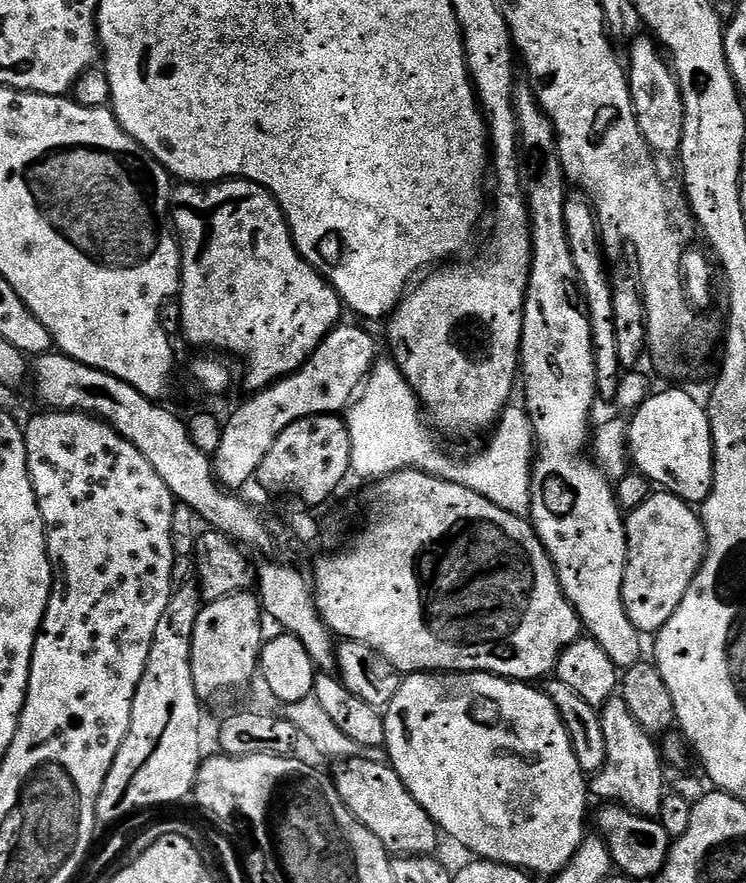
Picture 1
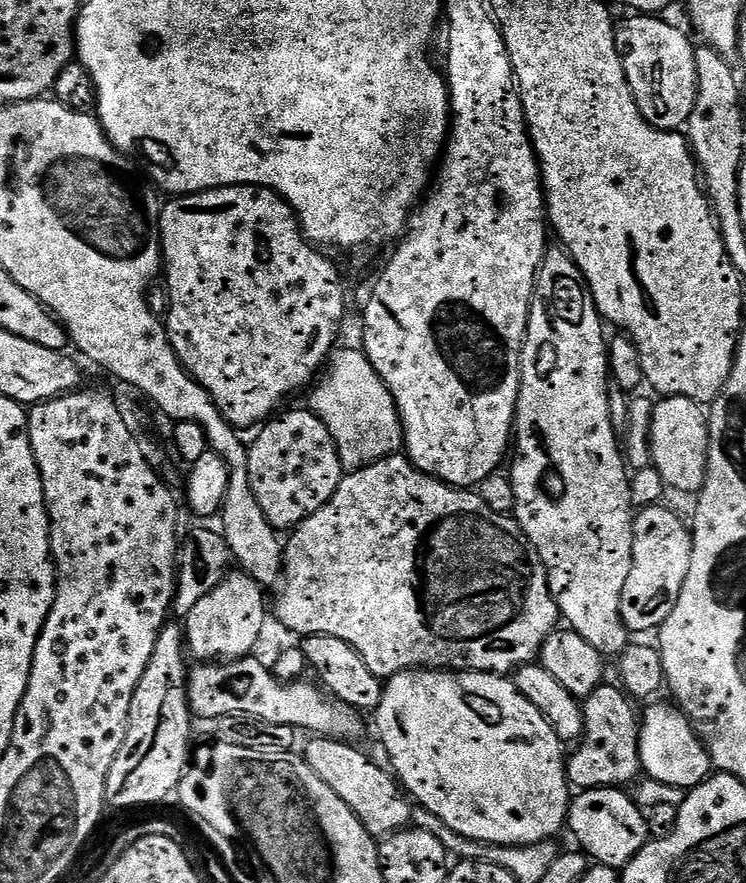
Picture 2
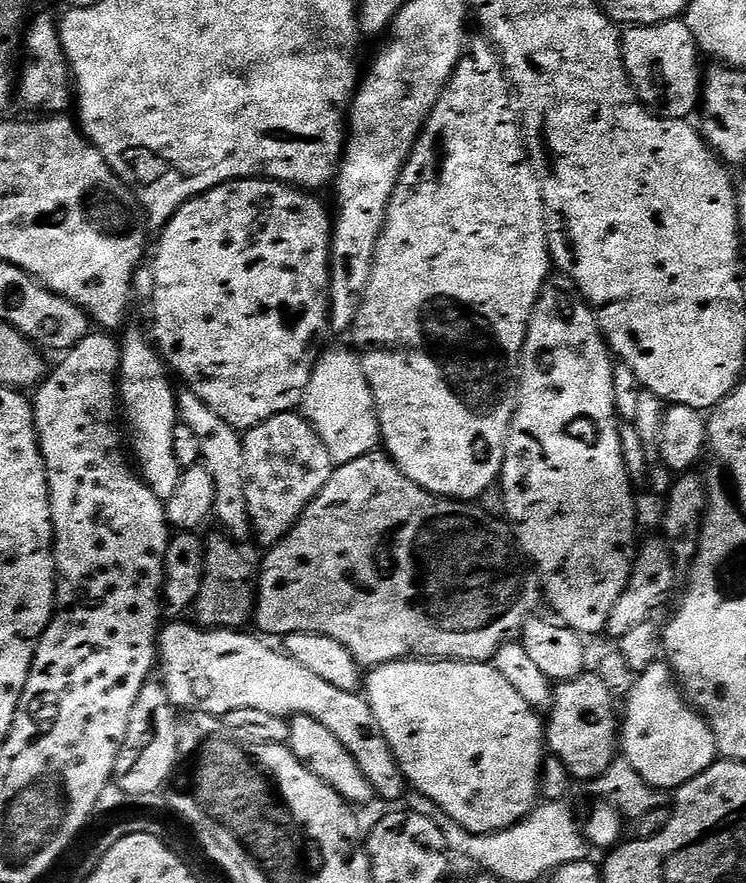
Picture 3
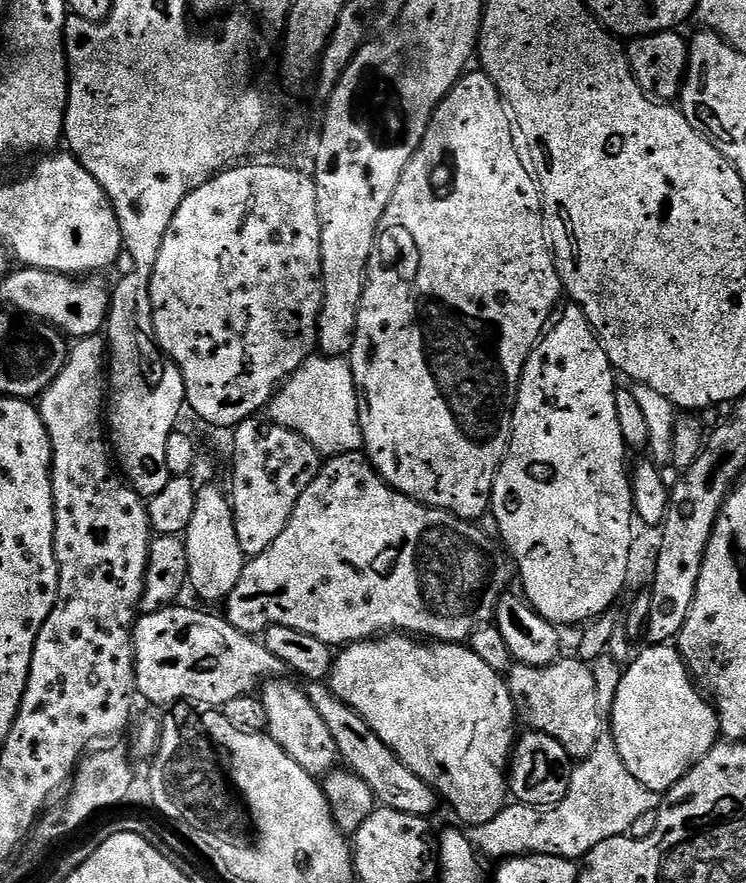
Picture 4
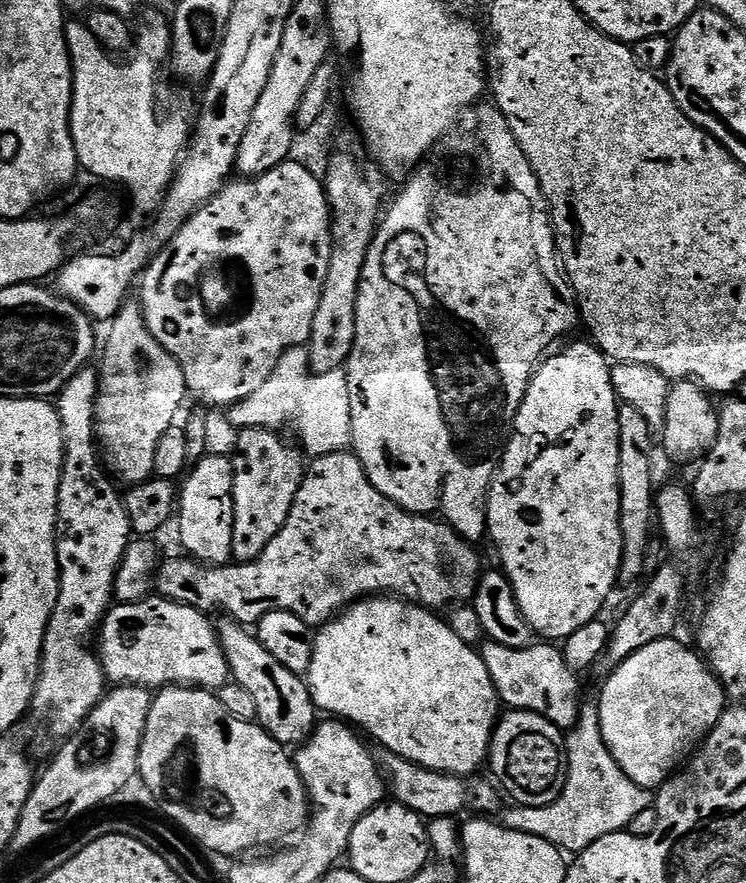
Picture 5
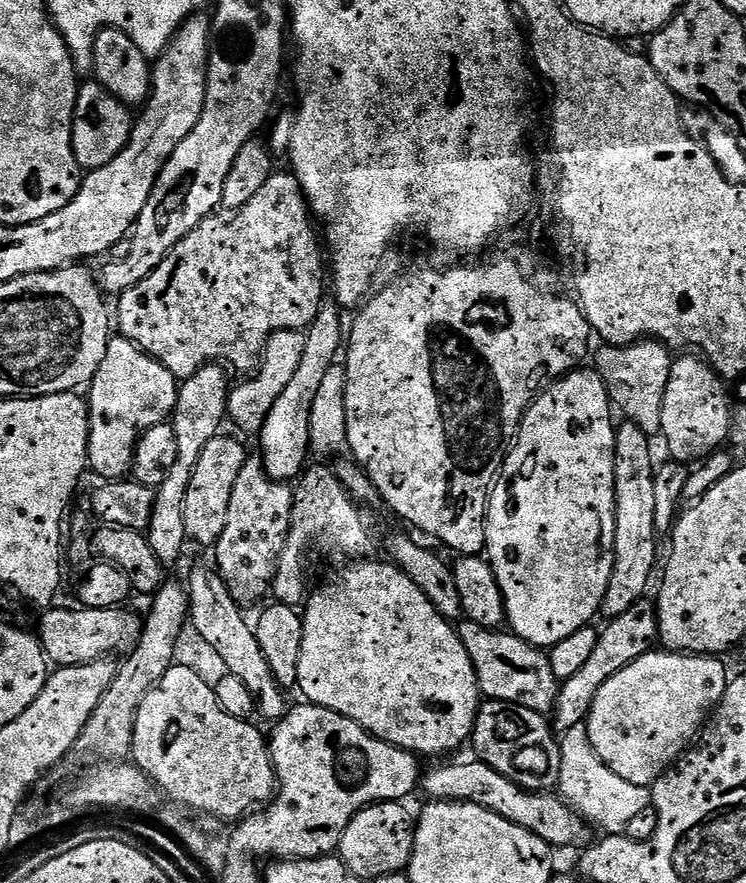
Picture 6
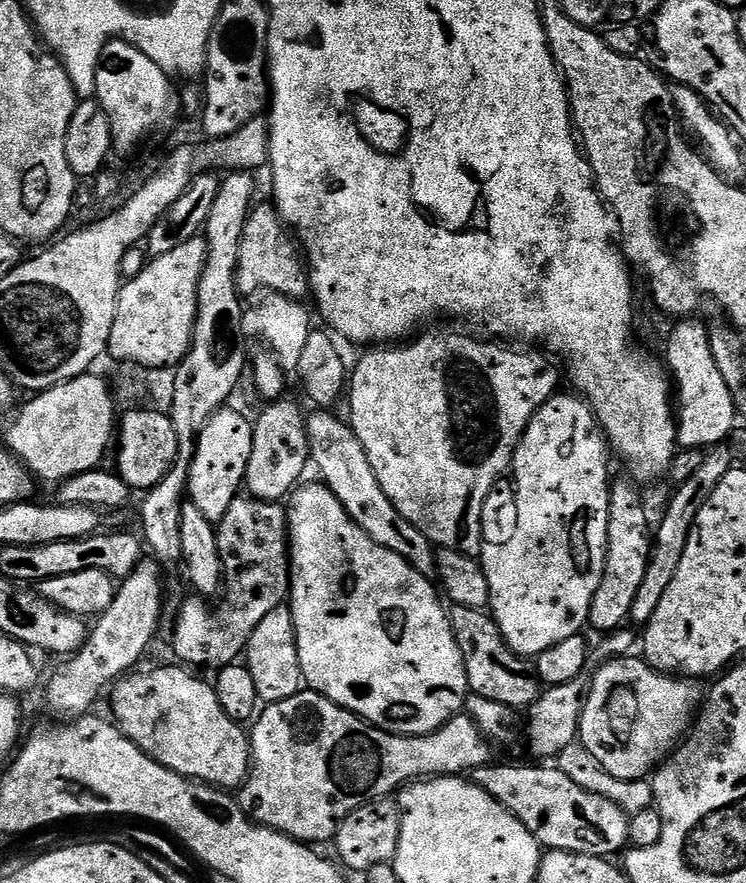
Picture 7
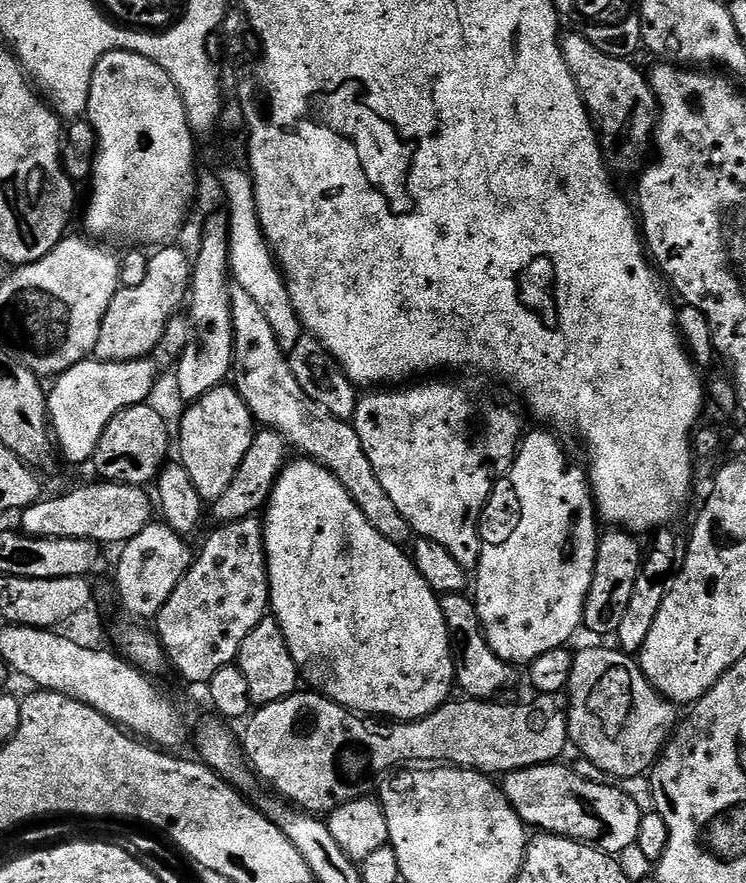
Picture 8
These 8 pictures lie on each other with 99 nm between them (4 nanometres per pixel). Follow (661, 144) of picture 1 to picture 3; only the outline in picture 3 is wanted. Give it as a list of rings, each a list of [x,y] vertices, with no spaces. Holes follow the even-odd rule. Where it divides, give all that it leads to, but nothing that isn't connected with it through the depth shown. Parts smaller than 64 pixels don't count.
[[[679,19],[668,20],[662,24],[631,25],[621,33],[621,48],[624,66],[636,91],[637,99],[649,111],[655,112],[665,120],[689,119],[695,108],[697,111],[702,96],[702,67],[700,68],[698,64],[700,51],[685,21]]]

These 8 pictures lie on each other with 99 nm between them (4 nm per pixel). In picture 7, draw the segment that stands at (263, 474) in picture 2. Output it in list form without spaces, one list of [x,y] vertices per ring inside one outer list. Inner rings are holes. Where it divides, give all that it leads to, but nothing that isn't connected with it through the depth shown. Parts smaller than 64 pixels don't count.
[[[236,499],[216,524],[216,537],[224,571],[221,604],[216,612],[211,612],[207,599],[195,598],[186,601],[176,616],[172,648],[180,659],[177,661],[188,666],[223,666],[239,661],[247,649],[250,634],[254,634],[254,626],[258,626],[270,610],[281,607],[290,596],[288,514],[283,503]]]

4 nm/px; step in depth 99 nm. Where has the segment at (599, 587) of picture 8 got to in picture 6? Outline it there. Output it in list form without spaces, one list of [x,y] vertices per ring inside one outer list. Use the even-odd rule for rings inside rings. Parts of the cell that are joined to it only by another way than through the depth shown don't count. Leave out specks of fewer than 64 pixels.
[[[624,422],[616,430],[616,461],[614,462],[614,566],[610,570],[610,586],[604,595],[605,617],[626,614],[630,606],[645,599],[652,571],[656,568],[656,543],[654,528],[654,480],[657,469],[652,464],[650,438],[639,426]]]

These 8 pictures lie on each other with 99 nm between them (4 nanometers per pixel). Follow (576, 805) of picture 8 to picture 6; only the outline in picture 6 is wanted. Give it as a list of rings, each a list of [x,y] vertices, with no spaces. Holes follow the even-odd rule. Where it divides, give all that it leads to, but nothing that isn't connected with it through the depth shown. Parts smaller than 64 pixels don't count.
[[[477,758],[470,760],[469,764],[444,764],[441,768],[430,769],[429,772],[427,769],[422,776],[422,792],[428,795],[427,799],[461,800],[467,804],[477,804],[530,830],[557,849],[572,848],[575,844],[585,843],[583,840],[587,838],[588,832],[590,833],[589,825],[584,817],[574,812],[559,795],[522,789],[483,761]]]

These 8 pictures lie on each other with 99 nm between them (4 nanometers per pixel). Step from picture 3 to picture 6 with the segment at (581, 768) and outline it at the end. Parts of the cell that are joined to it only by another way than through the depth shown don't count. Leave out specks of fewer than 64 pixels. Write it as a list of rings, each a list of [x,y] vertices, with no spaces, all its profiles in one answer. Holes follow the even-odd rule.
[[[467,618],[459,621],[458,631],[462,646],[466,646],[466,654],[470,654],[478,686],[487,699],[516,703],[543,714],[555,709],[561,681],[557,680],[554,670],[550,670],[545,649],[513,636],[511,631],[478,626],[478,622]]]

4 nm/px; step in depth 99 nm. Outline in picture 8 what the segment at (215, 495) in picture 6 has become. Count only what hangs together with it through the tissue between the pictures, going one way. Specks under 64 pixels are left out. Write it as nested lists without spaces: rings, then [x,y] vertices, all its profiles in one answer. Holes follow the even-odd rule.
[[[221,386],[210,390],[202,398],[187,405],[184,417],[180,420],[180,456],[186,474],[190,474],[190,482],[194,482],[194,490],[205,502],[215,502],[222,494],[226,494],[226,486],[234,482],[234,474],[238,474],[238,466],[242,466],[242,458],[246,458],[246,450],[250,450],[254,439],[254,421],[246,402],[242,402],[235,387]]]

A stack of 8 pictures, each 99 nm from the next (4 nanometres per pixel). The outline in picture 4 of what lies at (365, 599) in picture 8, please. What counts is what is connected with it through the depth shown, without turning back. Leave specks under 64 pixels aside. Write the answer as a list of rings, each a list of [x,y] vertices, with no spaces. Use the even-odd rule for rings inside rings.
[[[385,634],[379,638],[360,640],[357,644],[347,645],[333,659],[330,687],[334,695],[346,706],[354,709],[370,726],[370,730],[374,730],[374,734],[378,734],[378,738],[382,738],[382,742],[386,742],[386,746],[390,746],[392,753],[406,766],[410,766],[410,770],[414,770],[414,774],[418,774],[418,778],[425,780],[436,791],[437,797],[442,798],[443,803],[445,800],[456,811],[457,818],[465,820],[468,826],[490,822],[490,818],[494,818],[506,807],[506,801],[510,796],[509,763],[512,759],[513,747],[518,739],[516,703],[512,701],[507,679],[490,666],[486,666],[486,662],[482,662],[482,658],[478,658],[478,654],[474,654],[471,647],[465,646],[463,643],[425,642],[423,639],[413,638],[408,634]]]

